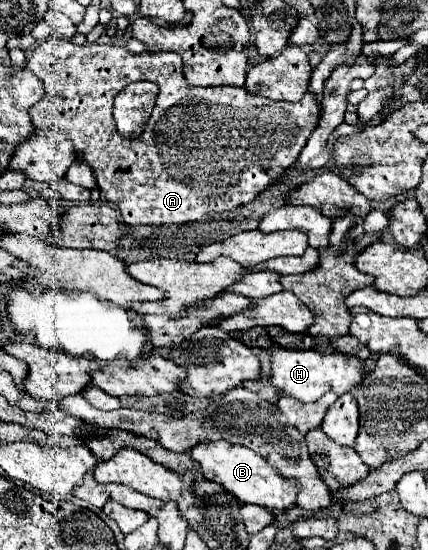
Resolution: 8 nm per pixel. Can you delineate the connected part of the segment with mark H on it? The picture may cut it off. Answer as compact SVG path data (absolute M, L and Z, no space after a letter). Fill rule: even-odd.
M272 345L270 349L270 377L268 381L278 387L284 395L290 395L302 403L312 403L320 399L326 391L334 391L342 395L358 385L364 377L362 361L354 355L346 353L318 353L318 349L284 349L280 345Z

